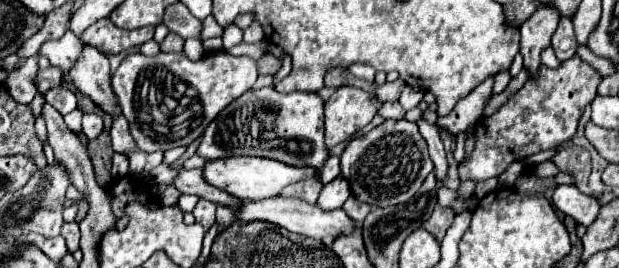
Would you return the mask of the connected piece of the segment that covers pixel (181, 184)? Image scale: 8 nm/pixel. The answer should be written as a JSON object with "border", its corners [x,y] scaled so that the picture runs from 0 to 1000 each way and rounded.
{"border":[[[294,631],[288,646],[288,660],[281,660],[281,683],[278,683],[291,720],[307,720],[307,728],[320,728],[326,743],[336,743],[349,765],[365,765],[365,772],[384,772],[384,743],[378,743],[375,728],[365,728],[365,713],[352,713],[346,698],[339,698],[326,653],[323,653],[323,631]]]}

